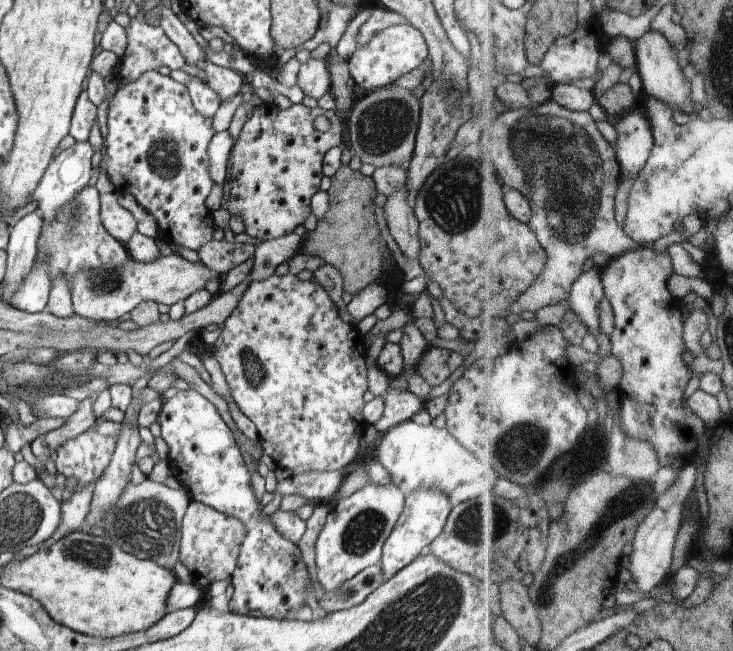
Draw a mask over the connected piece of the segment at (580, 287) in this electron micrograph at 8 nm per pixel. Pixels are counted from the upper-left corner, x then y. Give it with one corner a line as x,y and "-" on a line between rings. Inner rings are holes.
594,265
584,272
574,285
571,308
583,319
589,331
596,334
603,330
602,302
606,299
605,269

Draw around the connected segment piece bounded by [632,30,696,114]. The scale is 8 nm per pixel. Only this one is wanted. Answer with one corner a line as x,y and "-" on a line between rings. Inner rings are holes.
652,30
643,36
640,40
632,42
636,47
639,58
639,70
644,89
647,94
654,94
658,98
665,100
675,108
680,107
688,114
696,110
696,102
692,98
692,82
688,80
682,64
680,64
680,51
672,46
672,42
662,34

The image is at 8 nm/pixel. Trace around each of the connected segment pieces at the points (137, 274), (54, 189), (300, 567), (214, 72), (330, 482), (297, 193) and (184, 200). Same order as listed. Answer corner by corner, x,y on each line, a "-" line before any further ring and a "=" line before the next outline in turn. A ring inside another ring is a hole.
178,253
160,255
154,262
140,262
131,256
119,267
104,265
92,270
80,270
71,280
70,291
74,313
94,323
112,324
128,316
140,302
152,301
172,306
178,300
186,300
210,279
223,278
203,263
190,262
=
89,141
76,142
70,148
58,152
56,158
52,159
42,176
42,180
40,180
40,184
36,186
36,190
30,196
30,202
37,203
43,220
46,222
56,220
56,214
60,212
60,208
64,208
66,202
70,202
76,194
80,194
88,186
88,182
92,178
91,160
94,153
94,148
90,146
=
179,390
172,398
163,399
157,421
161,426
161,437
168,445
167,458
172,474
186,488
190,498
238,518
246,528
246,538
230,576
234,586
234,593
228,602
230,612
286,619
288,610
302,608
306,602
306,585
310,581
300,549
298,545
284,540
268,515
262,512
263,506
254,494
250,470
246,468
232,430
216,406
201,392
=
207,61
205,65
205,78
204,80
218,94
221,102
230,100
232,96
236,96
245,83
246,78
232,68
226,68
214,64
212,61
=
340,470
302,472
278,482
275,493
284,497
298,494
307,501
320,503
338,492
343,478
=
273,102
258,105
252,110
252,116
244,123
239,138
230,150
230,197
228,212
230,216
240,216
245,226
245,233
258,242
280,238
293,233
297,226
311,213
311,198
320,191
322,180
322,158
324,154
342,145
342,124
334,110
322,107
308,108
303,103
293,104
287,109
280,109
-
324,116
330,122
326,132
320,132
314,122
=
146,71
113,94
106,116
108,133
100,168
106,170
116,190
129,192
146,212
154,216
159,237
164,241
195,251
212,241
216,225
212,212
206,207
206,198
215,184
208,172
208,145
216,132
212,128
212,118
202,116
194,108
186,85
159,71

